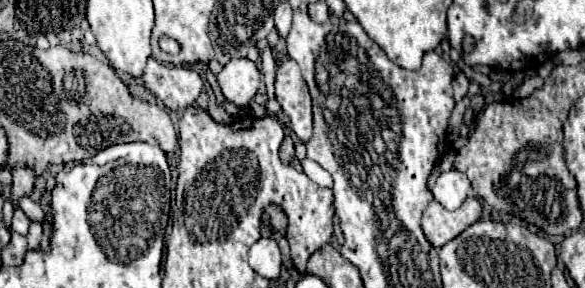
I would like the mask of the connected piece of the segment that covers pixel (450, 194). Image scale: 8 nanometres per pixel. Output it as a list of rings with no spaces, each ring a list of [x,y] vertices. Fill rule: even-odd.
[[[457,169],[439,173],[439,177],[433,185],[433,195],[445,209],[455,211],[471,195],[469,179],[465,177],[465,173],[457,171]]]

